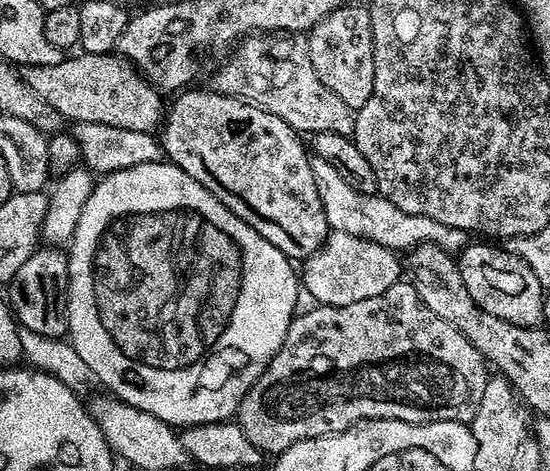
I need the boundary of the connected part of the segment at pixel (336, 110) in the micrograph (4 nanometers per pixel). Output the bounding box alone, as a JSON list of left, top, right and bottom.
[212,32,355,136]

